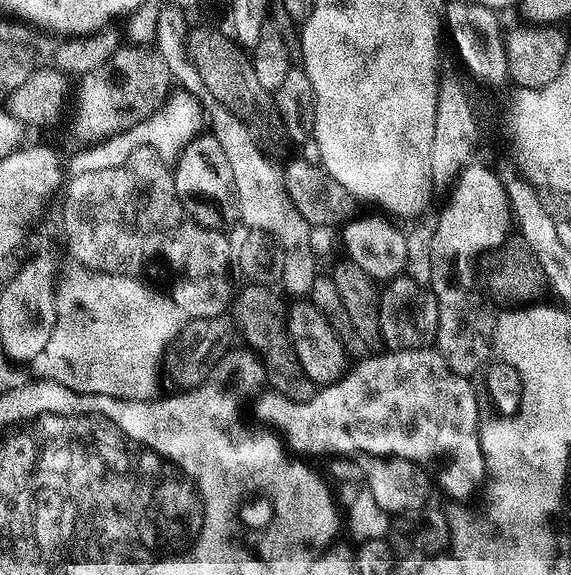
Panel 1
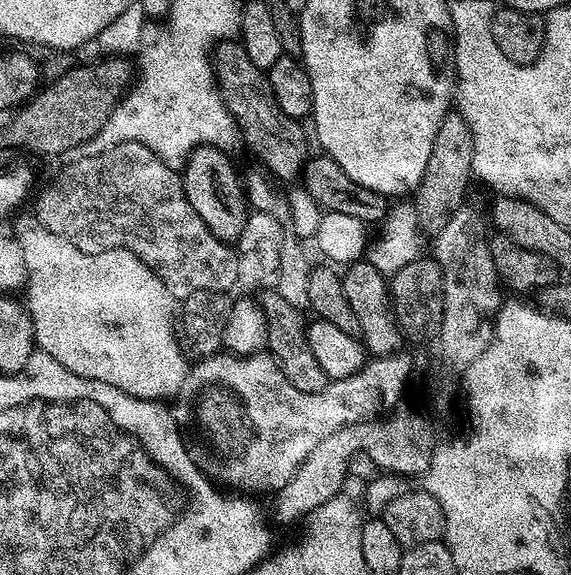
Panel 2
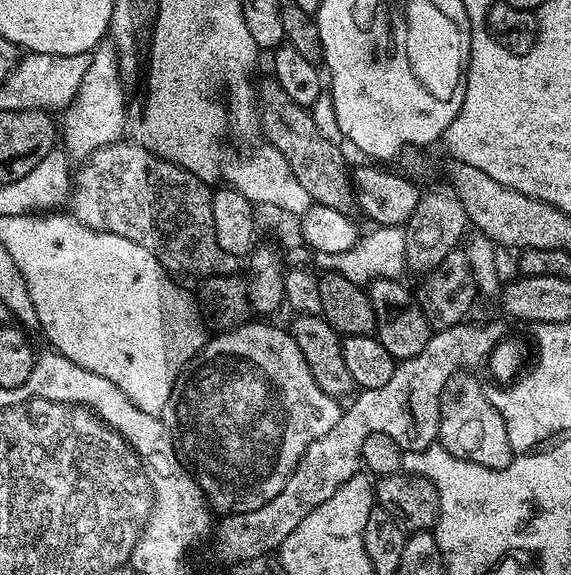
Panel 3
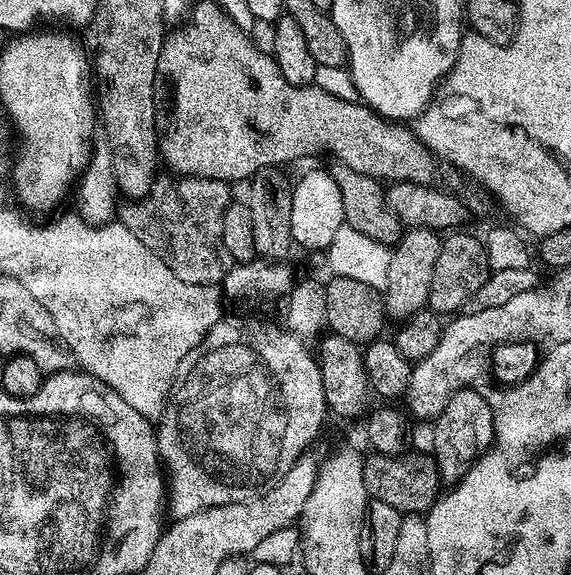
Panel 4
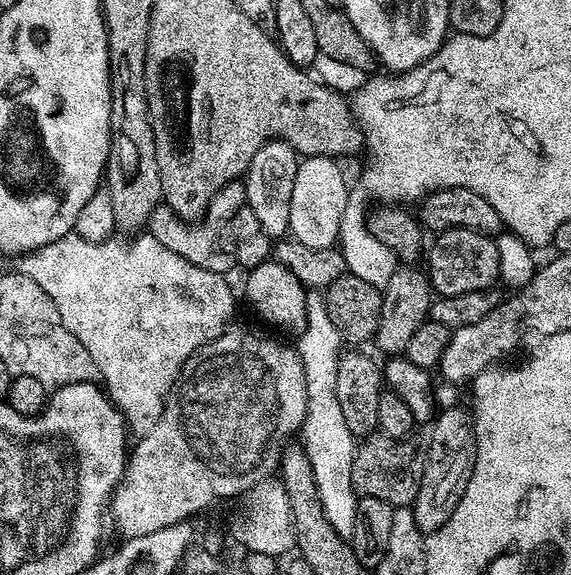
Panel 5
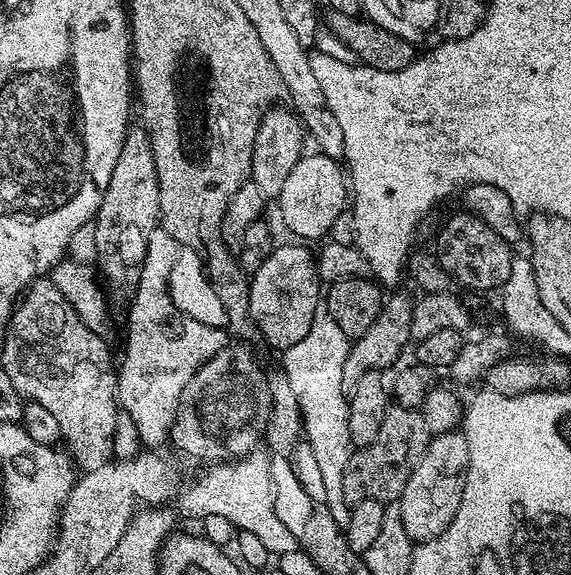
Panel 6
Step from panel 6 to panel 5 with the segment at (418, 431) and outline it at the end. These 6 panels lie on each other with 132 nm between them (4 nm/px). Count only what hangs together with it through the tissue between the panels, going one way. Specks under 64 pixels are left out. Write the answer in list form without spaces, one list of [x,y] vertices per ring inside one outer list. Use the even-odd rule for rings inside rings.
[[[379,434],[359,441],[352,467],[352,485],[357,497],[382,498],[393,509],[407,508],[415,502],[424,473],[424,456],[408,443],[407,439],[395,440]]]

